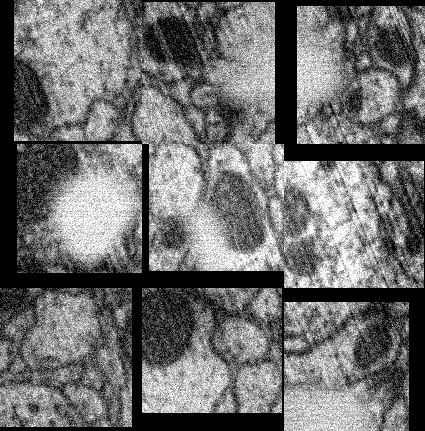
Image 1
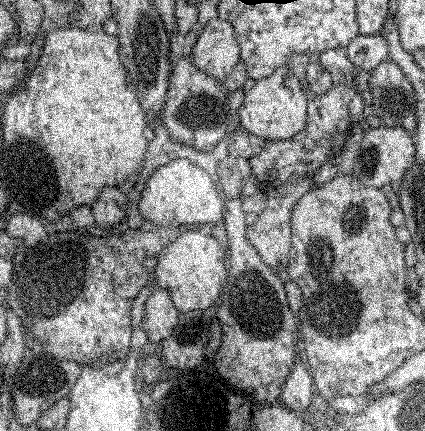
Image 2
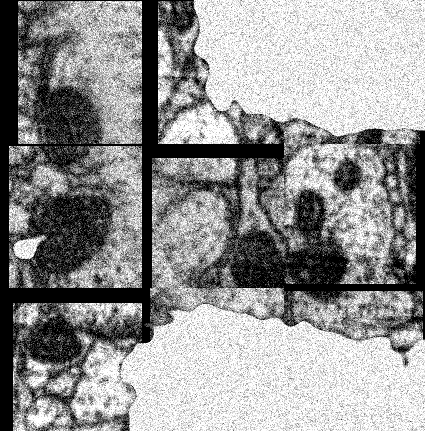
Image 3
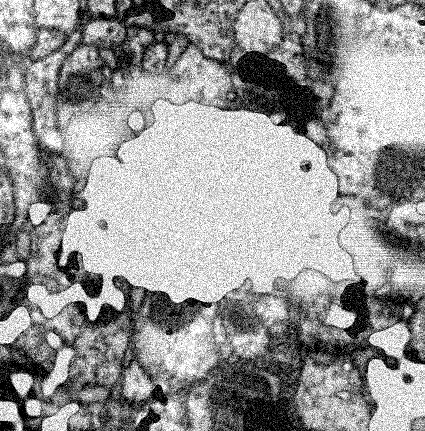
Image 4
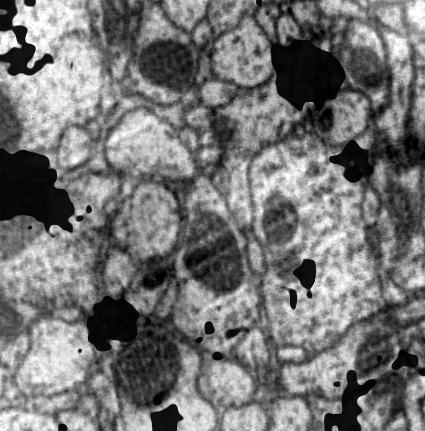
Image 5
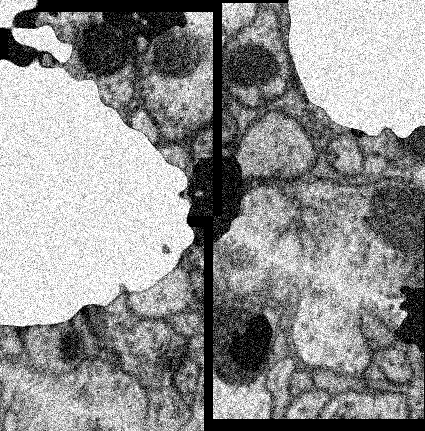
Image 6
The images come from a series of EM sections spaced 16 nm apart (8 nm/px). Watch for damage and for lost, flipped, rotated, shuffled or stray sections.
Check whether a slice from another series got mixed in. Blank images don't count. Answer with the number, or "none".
none

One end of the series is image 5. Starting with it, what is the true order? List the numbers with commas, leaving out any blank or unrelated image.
5, 1, 4, 6, 3, 2

